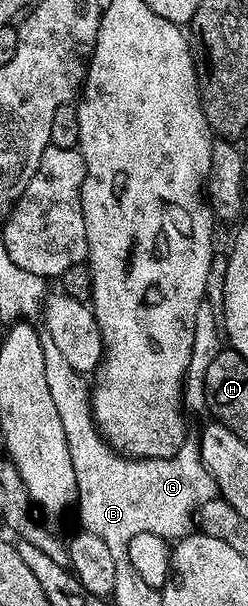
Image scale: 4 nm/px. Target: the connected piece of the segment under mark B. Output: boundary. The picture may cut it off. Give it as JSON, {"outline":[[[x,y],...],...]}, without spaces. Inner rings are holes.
{"outline":[[[45,331],[40,332],[40,347],[44,347],[44,375],[48,375],[48,392],[56,402],[56,412],[60,414],[60,423],[64,423],[64,435],[68,439],[72,467],[76,471],[76,483],[78,484],[76,510],[78,509],[79,526],[83,530],[95,533],[100,539],[104,539],[109,549],[122,549],[122,559],[129,557],[129,541],[136,535],[134,529],[146,529],[146,509],[142,509],[142,501],[130,501],[130,497],[126,497],[126,493],[118,493],[118,489],[122,489],[122,485],[126,485],[126,481],[130,481],[130,477],[126,477],[126,473],[130,473],[130,465],[122,465],[122,460],[114,461],[114,455],[110,457],[111,453],[106,453],[108,442],[99,433],[98,426],[94,423],[90,403],[91,390],[88,388],[87,382],[86,385],[82,382],[85,381],[83,374],[68,367],[64,355],[60,355],[60,350],[52,340],[52,335],[48,335]]]}

